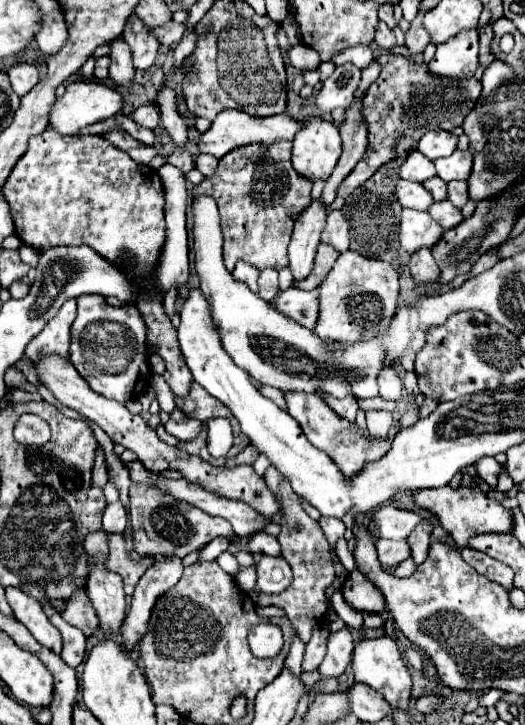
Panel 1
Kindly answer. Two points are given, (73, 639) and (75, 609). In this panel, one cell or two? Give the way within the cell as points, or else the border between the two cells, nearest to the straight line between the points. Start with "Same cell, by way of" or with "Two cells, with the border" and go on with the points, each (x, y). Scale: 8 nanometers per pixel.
Two cells, with the border (61, 612), (62, 619), (66, 623), (81, 629), (87, 638)

